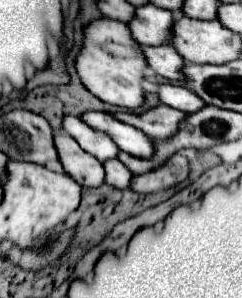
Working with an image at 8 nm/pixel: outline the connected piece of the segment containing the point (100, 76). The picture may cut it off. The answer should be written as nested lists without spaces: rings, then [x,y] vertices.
[[[98,18],[92,20],[82,32],[84,32],[84,42],[76,58],[76,72],[80,76],[80,82],[86,86],[88,92],[92,92],[102,102],[130,110],[138,108],[144,102],[140,80],[146,68],[146,60],[144,54],[140,52],[138,42],[132,40],[128,26],[118,20]]]

